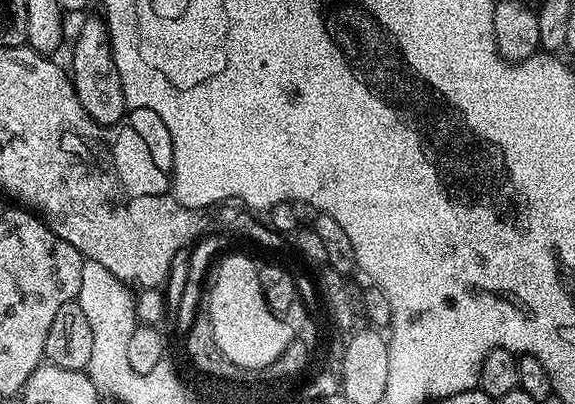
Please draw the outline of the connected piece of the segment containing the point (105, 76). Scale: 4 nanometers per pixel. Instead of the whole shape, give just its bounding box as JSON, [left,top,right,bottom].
[70,18,126,127]

